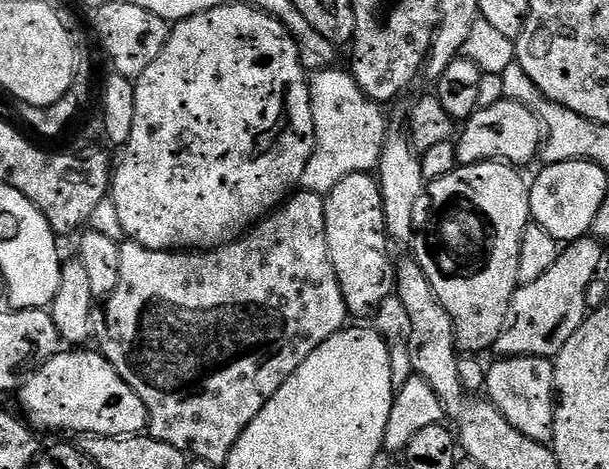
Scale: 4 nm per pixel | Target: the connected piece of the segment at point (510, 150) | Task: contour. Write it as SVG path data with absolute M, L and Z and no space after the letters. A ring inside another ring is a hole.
M503 99L497 101L492 107L475 109L474 113L466 118L457 134L454 151L458 156L458 165L474 165L478 161L504 161L507 165L523 167L522 165L528 164L533 157L535 160L539 156L543 136L542 122L532 111L528 111L528 107L524 107L515 101Z

